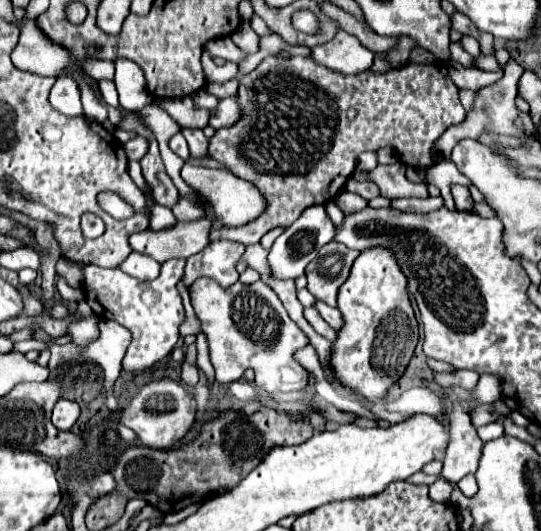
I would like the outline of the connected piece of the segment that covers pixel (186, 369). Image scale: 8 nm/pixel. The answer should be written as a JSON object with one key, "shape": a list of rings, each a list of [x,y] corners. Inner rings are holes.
{"shape":[[[182,363],[182,383],[186,383],[188,387],[194,387],[198,383],[198,367],[190,365],[190,363]]]}

